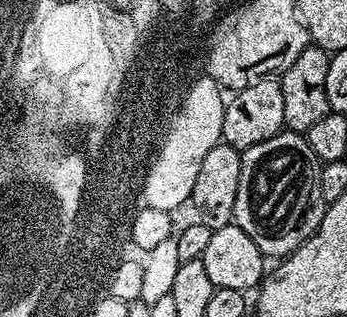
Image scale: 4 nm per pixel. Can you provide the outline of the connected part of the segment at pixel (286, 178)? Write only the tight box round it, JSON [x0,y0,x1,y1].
[233,132,328,260]

